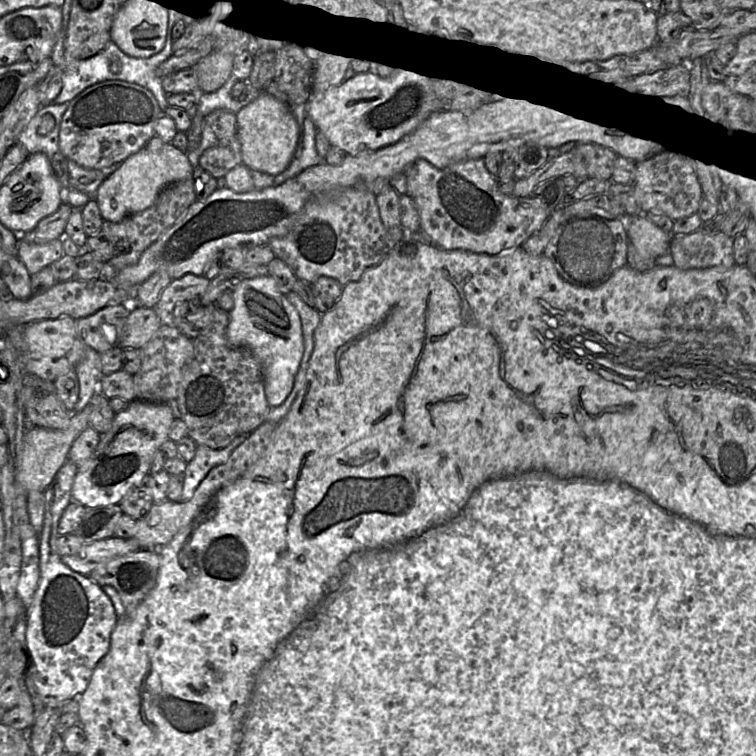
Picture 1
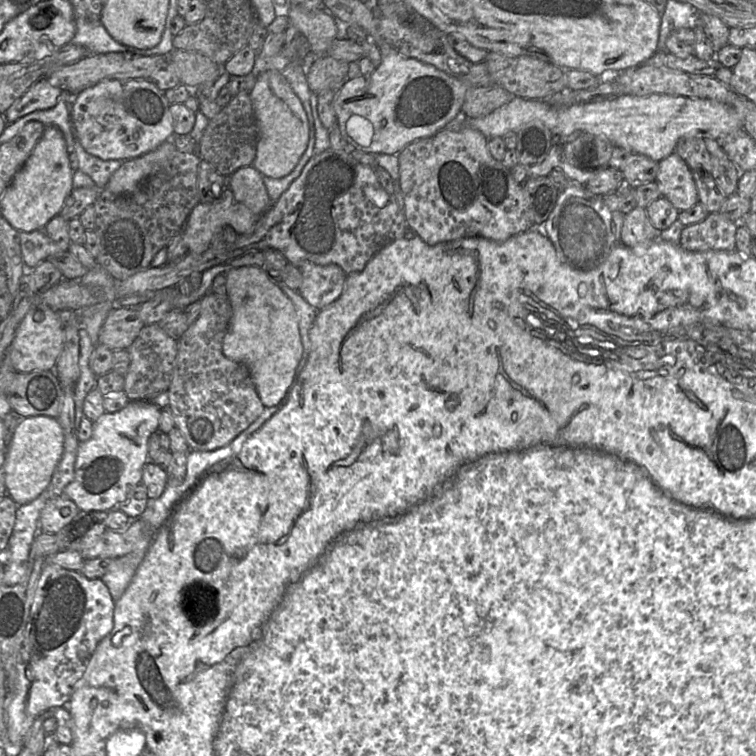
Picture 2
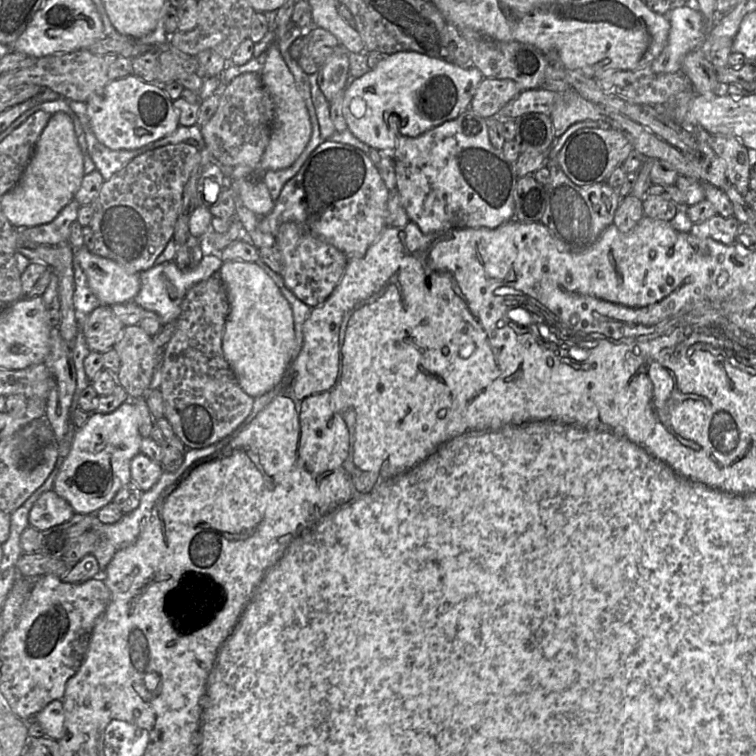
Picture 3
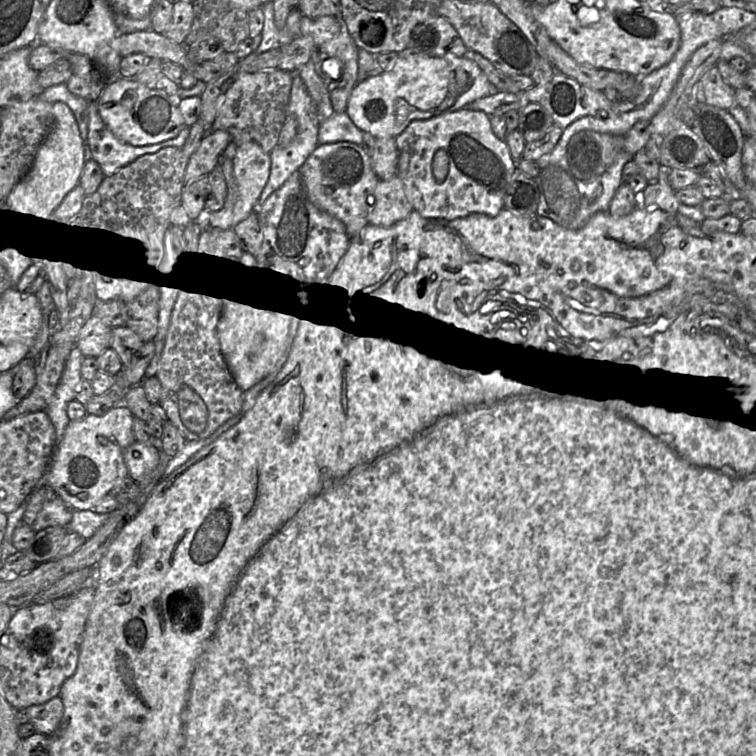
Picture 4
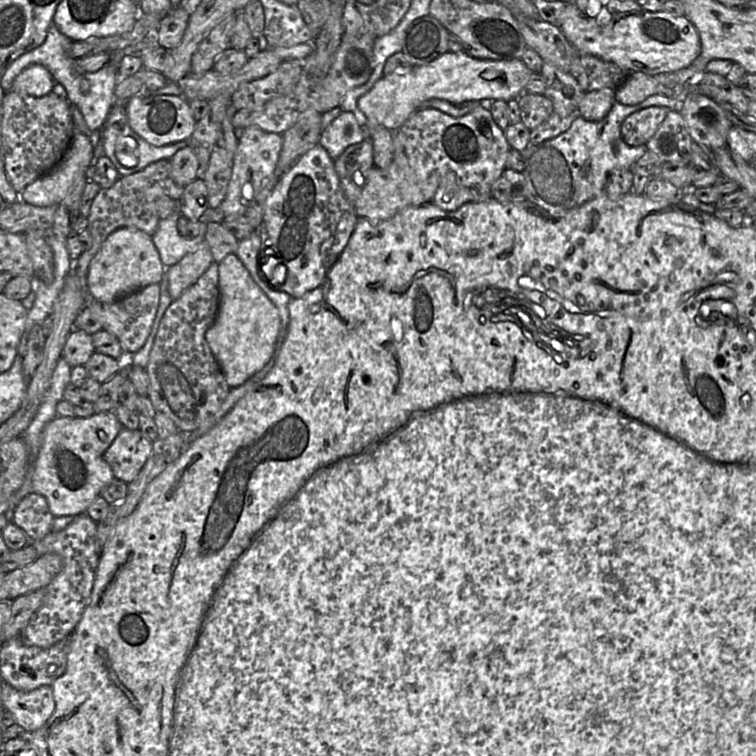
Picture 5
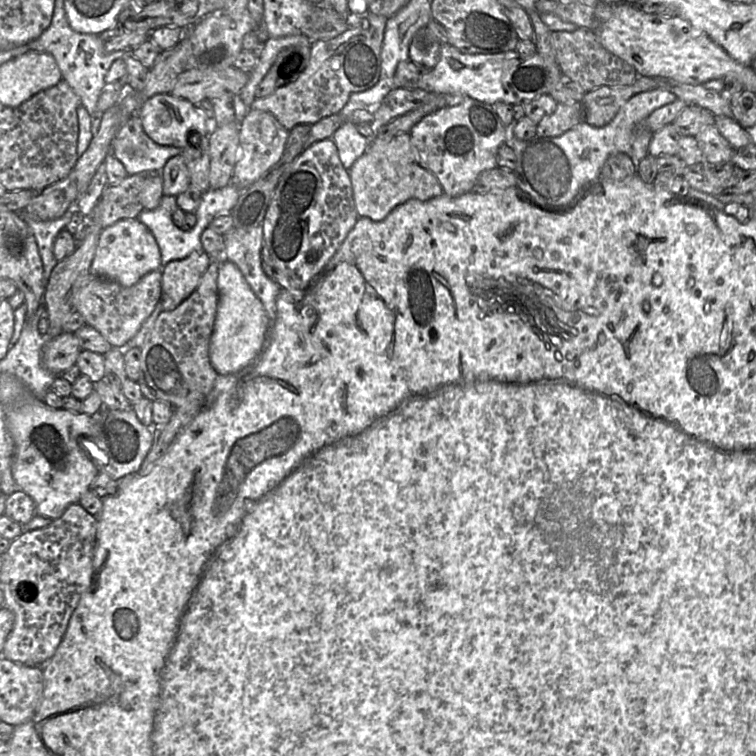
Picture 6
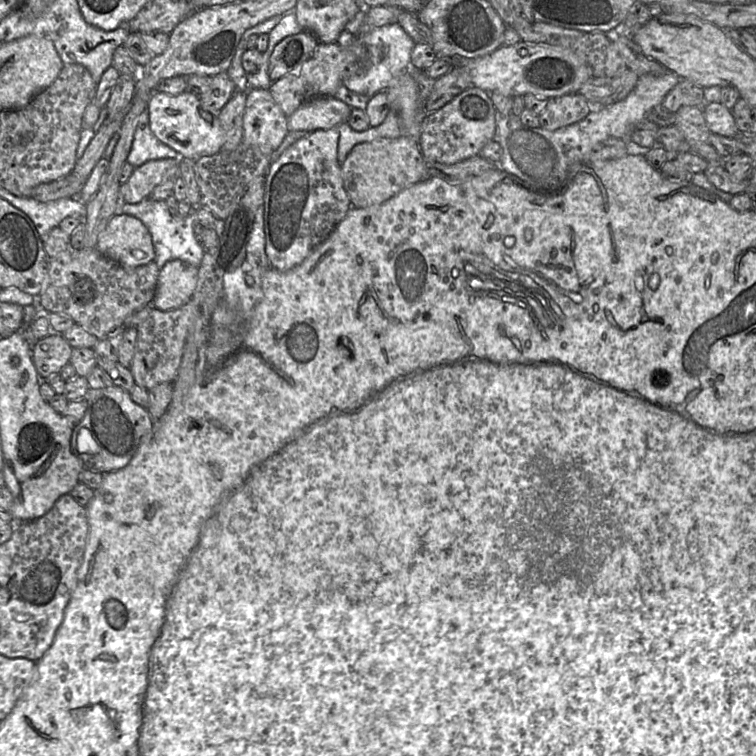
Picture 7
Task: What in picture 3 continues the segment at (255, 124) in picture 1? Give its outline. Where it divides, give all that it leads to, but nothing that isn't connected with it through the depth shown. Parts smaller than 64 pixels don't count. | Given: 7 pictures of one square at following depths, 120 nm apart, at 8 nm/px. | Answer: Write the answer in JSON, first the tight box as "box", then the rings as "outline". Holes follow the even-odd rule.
{"box":[259,45,311,170],"outline":[[[278,45],[268,48],[268,56],[260,73],[262,83],[274,104],[274,116],[269,143],[261,157],[259,169],[280,170],[291,166],[306,147],[311,135],[309,115],[293,75],[284,62]]]}

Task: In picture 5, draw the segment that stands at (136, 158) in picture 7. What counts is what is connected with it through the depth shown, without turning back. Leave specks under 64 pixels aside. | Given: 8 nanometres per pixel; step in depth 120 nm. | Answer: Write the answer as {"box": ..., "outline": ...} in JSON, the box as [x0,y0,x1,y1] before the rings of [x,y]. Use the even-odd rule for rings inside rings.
{"box":[101,102,188,177],"outline":[[[116,102],[112,106],[105,124],[101,129],[103,155],[113,162],[121,177],[141,171],[149,164],[158,160],[171,159],[175,153],[186,147],[188,140],[163,146],[154,146],[148,143],[130,127],[124,103],[125,102]]]}

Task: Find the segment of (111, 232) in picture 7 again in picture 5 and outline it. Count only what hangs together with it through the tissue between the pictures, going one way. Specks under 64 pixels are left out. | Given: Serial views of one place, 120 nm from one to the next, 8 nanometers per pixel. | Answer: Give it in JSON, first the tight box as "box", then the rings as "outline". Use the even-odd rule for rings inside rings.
{"box":[87,228,165,303],"outline":[[[119,228],[105,239],[90,262],[87,276],[88,298],[101,303],[112,303],[150,284],[160,283],[165,268],[152,236],[136,228]]]}

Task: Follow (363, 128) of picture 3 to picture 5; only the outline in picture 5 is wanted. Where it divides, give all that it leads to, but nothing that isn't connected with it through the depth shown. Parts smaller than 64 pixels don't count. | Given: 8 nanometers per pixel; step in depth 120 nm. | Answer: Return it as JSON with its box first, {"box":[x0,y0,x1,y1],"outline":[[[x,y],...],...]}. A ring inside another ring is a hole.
{"box":[358,51,534,132],"outline":[[[448,51],[426,65],[411,66],[410,69],[397,71],[379,79],[370,91],[359,98],[358,111],[367,120],[377,121],[394,132],[399,130],[416,111],[423,108],[431,99],[445,100],[455,104],[473,100],[508,102],[518,99],[525,92],[525,86],[532,73],[534,72],[521,59],[487,60],[472,57],[466,52]]]}

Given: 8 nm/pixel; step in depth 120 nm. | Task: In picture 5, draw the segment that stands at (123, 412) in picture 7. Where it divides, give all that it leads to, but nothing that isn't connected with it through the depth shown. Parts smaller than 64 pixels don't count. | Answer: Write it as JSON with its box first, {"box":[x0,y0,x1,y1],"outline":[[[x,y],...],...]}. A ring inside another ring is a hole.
{"box":[104,427,152,483],"outline":[[[123,427],[104,453],[114,477],[125,483],[132,482],[151,454],[152,443],[139,429]]]}

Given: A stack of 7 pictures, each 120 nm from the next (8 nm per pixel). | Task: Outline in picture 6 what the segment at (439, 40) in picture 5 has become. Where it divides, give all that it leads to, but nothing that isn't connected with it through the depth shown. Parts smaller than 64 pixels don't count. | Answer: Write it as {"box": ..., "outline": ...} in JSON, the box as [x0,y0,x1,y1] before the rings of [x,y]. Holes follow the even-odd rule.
{"box":[409,26,441,69],"outline":[[[425,26],[413,36],[409,45],[409,60],[422,68],[432,69],[440,58],[441,43]]]}

